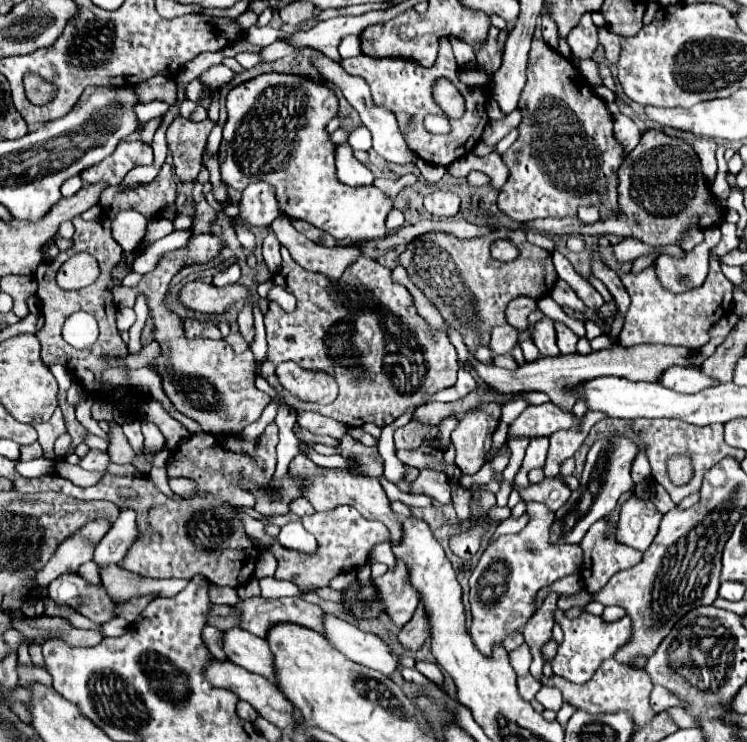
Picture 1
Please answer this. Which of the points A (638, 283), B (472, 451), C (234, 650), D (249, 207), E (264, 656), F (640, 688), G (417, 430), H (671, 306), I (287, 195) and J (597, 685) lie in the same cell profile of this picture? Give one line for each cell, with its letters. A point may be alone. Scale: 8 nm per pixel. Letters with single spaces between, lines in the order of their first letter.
A H
B
C E
D
F J
G
I

